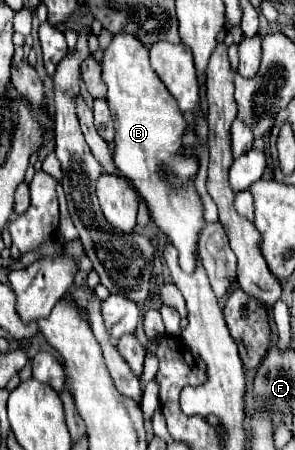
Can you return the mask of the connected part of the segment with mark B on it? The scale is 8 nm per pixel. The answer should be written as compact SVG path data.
M117 33L103 55L103 81L107 85L109 111L115 123L113 161L145 201L151 221L179 253L179 267L193 273L199 261L199 237L205 229L203 199L189 183L199 173L197 157L185 155L183 133L187 121L169 95L163 81L149 65L149 51L127 33Z

